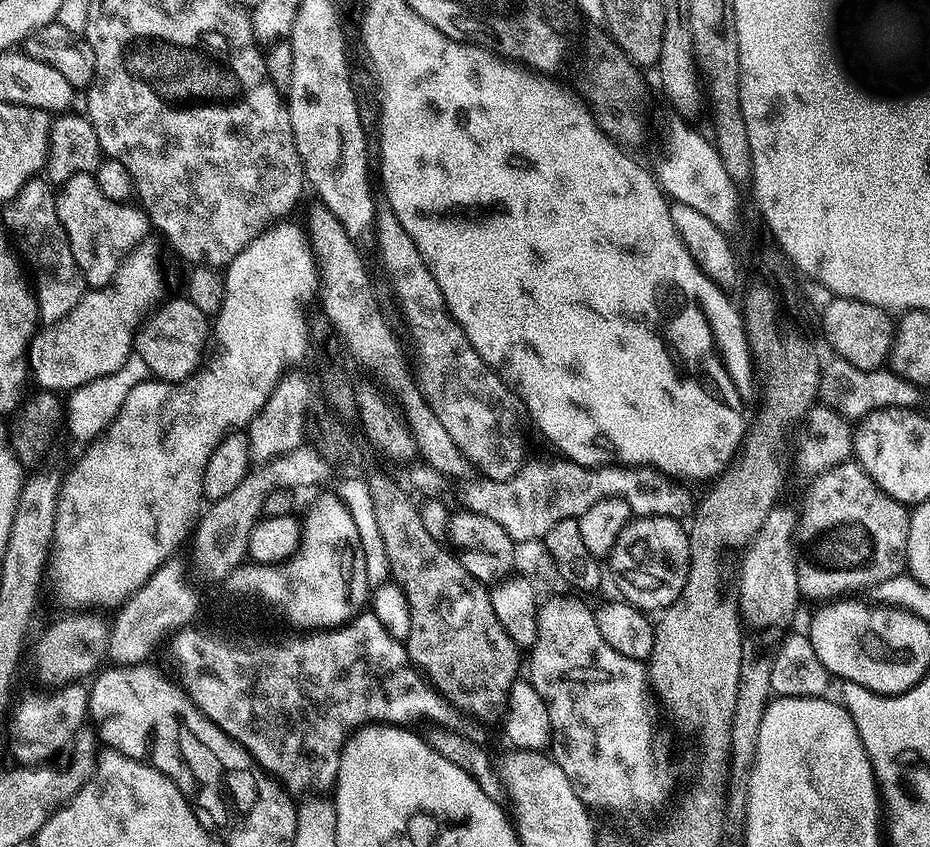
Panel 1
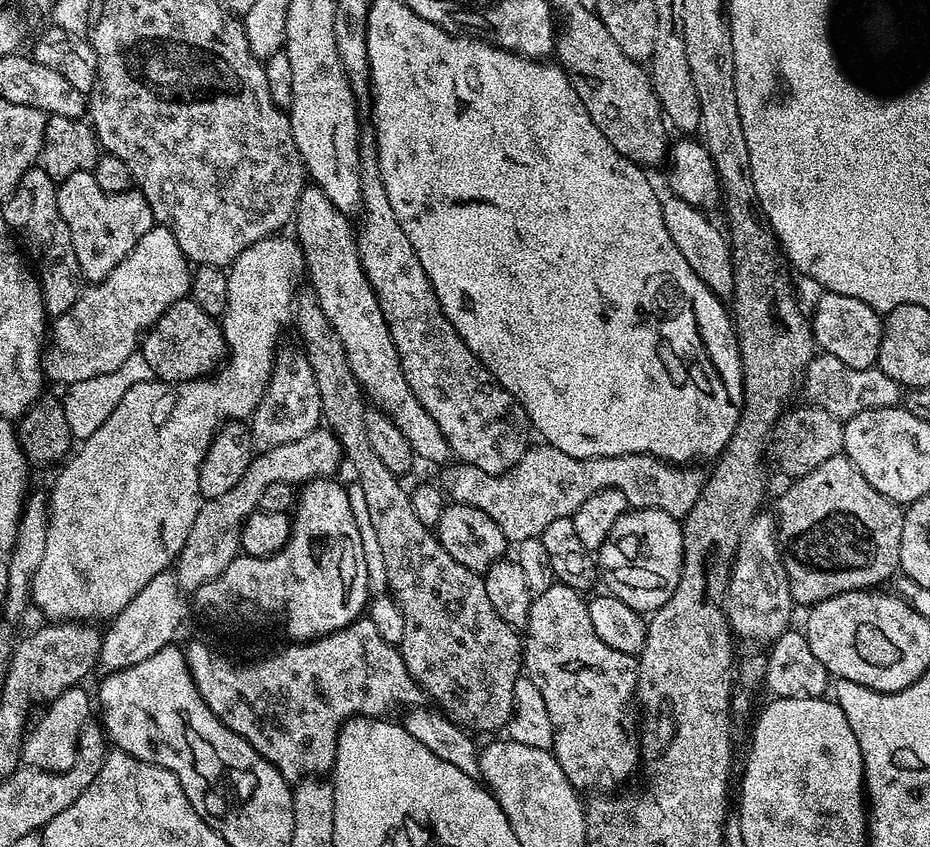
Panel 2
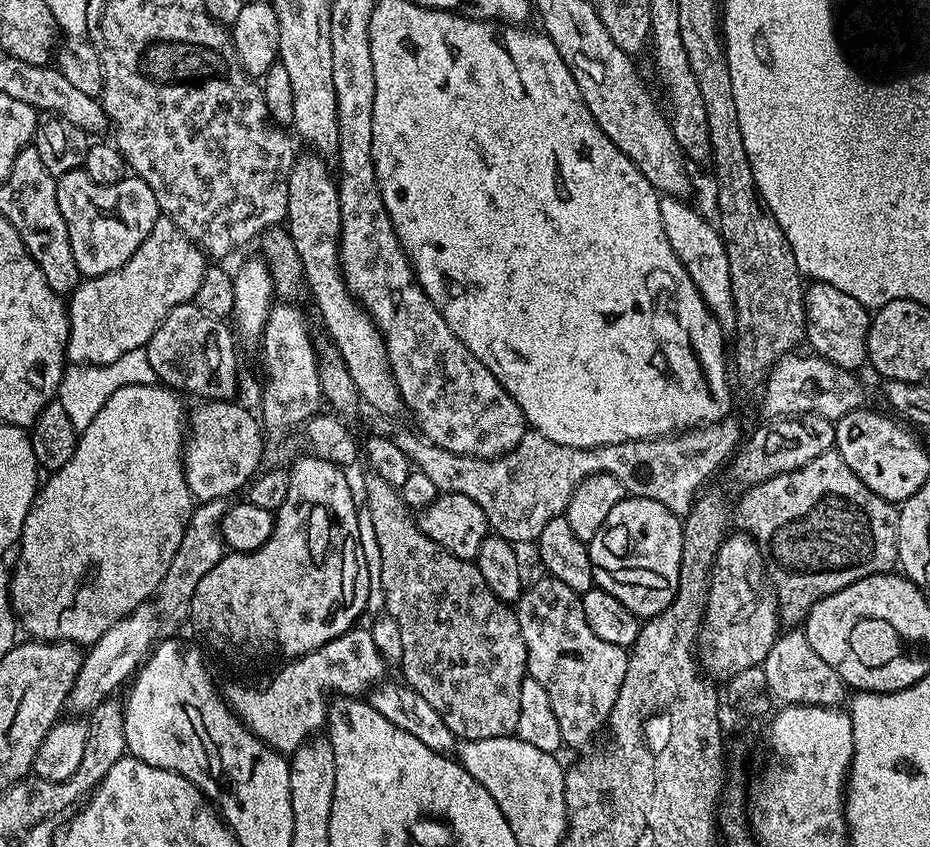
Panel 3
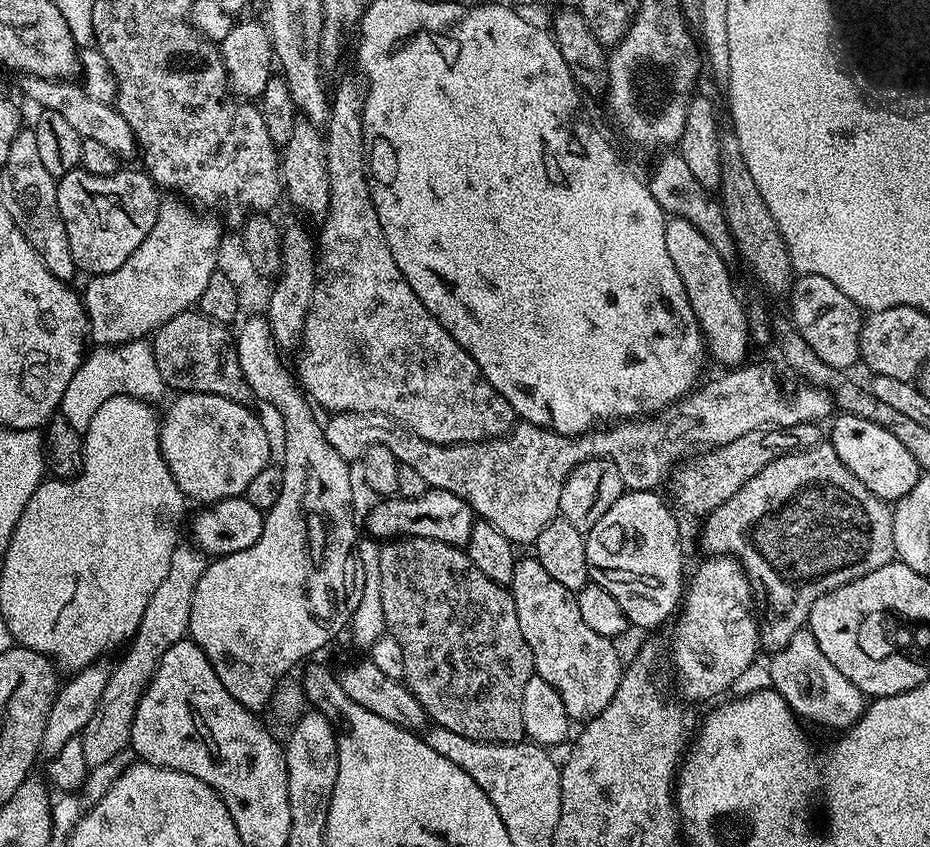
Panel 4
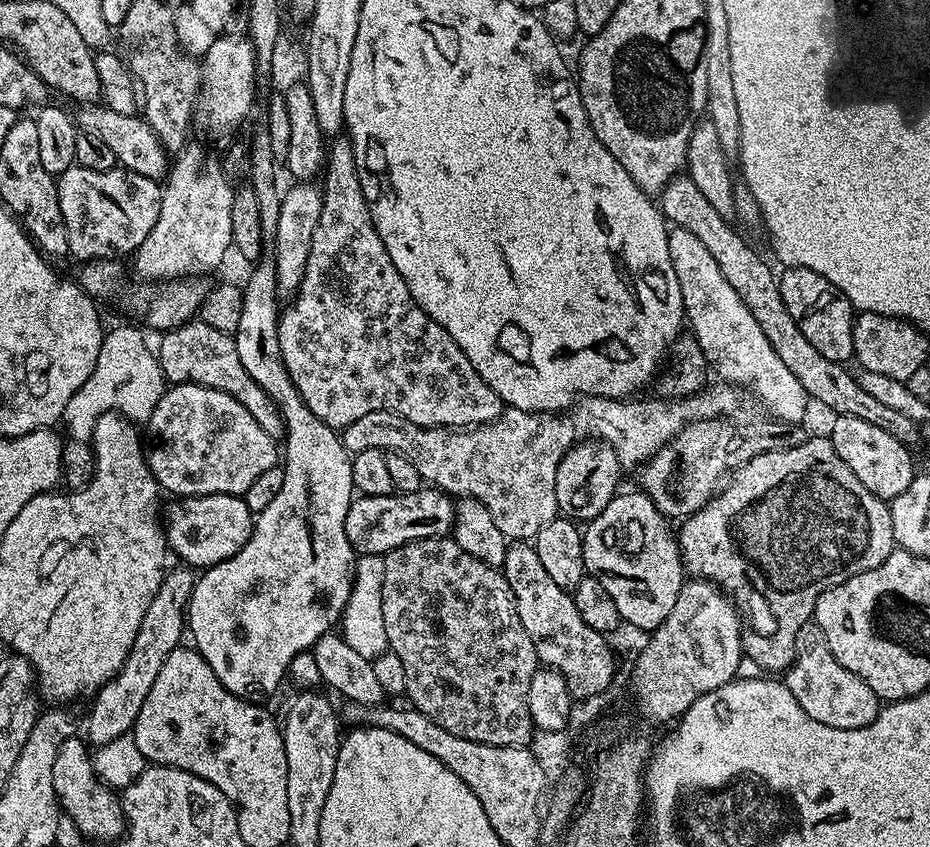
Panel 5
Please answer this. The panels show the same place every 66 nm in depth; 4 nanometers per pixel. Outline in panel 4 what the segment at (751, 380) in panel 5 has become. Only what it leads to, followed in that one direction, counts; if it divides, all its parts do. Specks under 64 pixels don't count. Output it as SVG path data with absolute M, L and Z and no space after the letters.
M671 217L665 223L664 229L666 230L666 250L670 254L670 262L674 262L674 270L678 270L678 278L682 278L682 286L686 286L690 306L698 318L700 329L704 335L707 355L711 359L713 356L720 364L728 364L724 366L743 365L749 359L747 356L748 344L750 345L750 325L748 312L740 305L740 300L736 297L736 288L732 285L732 276L728 273L729 261L724 260L722 254L718 254L718 250L714 250L714 246L710 246L710 242L702 234L702 230L698 230L698 226L686 222L682 218Z

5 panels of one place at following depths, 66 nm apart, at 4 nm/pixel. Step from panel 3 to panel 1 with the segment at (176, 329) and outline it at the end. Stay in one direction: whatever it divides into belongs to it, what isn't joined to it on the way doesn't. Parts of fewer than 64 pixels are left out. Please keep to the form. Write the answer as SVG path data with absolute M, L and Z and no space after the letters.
M180 296L168 302L163 301L138 327L133 336L133 351L155 379L179 383L201 367L205 355L204 340L206 344L209 332L210 320L206 313L198 310L198 306L194 306L186 296Z

